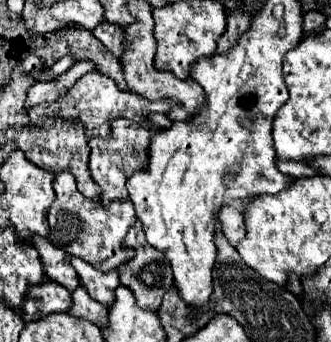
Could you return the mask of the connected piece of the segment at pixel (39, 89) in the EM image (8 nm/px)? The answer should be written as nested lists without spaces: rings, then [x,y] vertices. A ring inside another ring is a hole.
[[[77,61],[73,63],[73,67],[69,67],[63,75],[59,75],[53,81],[43,81],[43,83],[35,83],[29,93],[27,93],[27,101],[25,107],[35,107],[39,103],[51,103],[57,97],[61,97],[67,89],[71,89],[71,85],[87,71],[93,71],[93,61]]]

